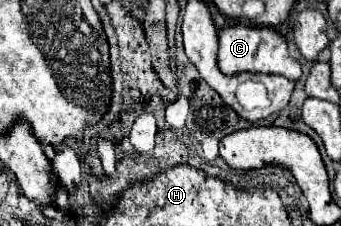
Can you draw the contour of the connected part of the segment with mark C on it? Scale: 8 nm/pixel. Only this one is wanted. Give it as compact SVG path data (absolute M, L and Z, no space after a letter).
M245 25L225 27L219 33L219 59L217 61L219 61L219 69L225 75L249 71L249 73L277 73L291 81L297 81L301 77L301 65L297 59L289 55L285 37L269 27L245 27Z

